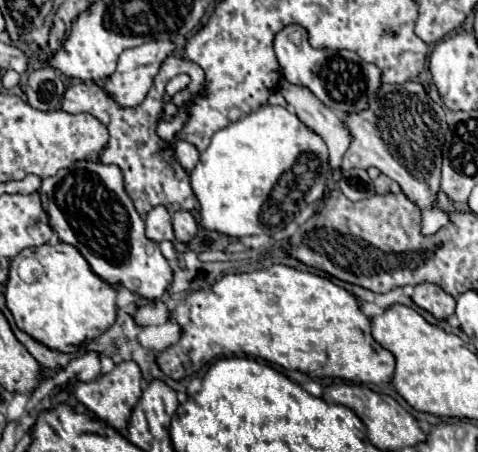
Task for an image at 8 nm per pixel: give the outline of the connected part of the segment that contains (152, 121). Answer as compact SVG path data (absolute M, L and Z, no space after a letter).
M168 55L164 59L158 75L154 77L154 85L148 91L144 103L140 103L132 109L116 107L116 103L112 103L112 99L96 83L76 83L76 85L68 87L64 93L64 101L62 101L64 111L90 113L102 125L106 125L110 139L100 153L100 163L106 163L106 165L112 163L112 165L120 167L120 171L124 175L124 189L126 189L128 197L134 201L134 207L142 217L146 217L148 211L152 211L152 207L156 207L156 205L164 205L172 215L182 209L198 211L198 203L196 203L196 197L192 195L192 187L190 187L186 169L176 161L172 145L164 143L156 135L156 123L158 123L160 111L164 107L164 101L162 101L164 87L172 77L176 77L180 73L198 77L198 85L204 83L204 71L200 71L200 67L196 67L194 63L184 63L176 55Z

